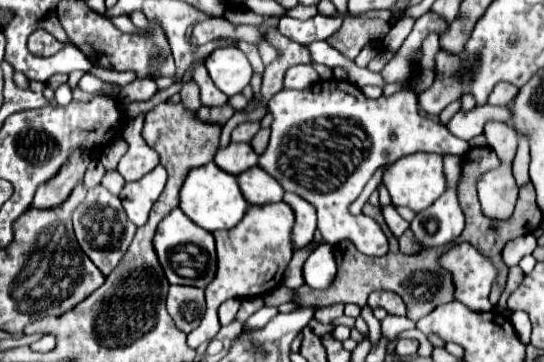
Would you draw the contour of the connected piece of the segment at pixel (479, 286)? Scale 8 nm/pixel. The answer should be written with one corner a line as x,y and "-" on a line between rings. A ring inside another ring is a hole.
461,243
451,247
441,259
441,267
449,269
455,279
455,297
473,311
491,311
489,291
497,279
497,267
483,257
473,245

